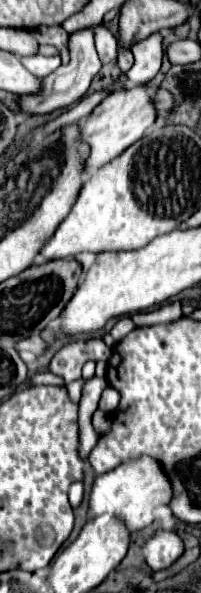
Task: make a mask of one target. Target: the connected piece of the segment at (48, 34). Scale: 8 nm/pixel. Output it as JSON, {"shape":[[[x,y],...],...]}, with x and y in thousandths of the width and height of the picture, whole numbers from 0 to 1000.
{"shape":[[[259,42],[259,46],[179,46],[149,49],[159,62],[199,73],[199,76],[259,76],[299,86],[308,108],[328,108],[348,101],[338,84],[338,56],[299,46],[299,42]]]}

